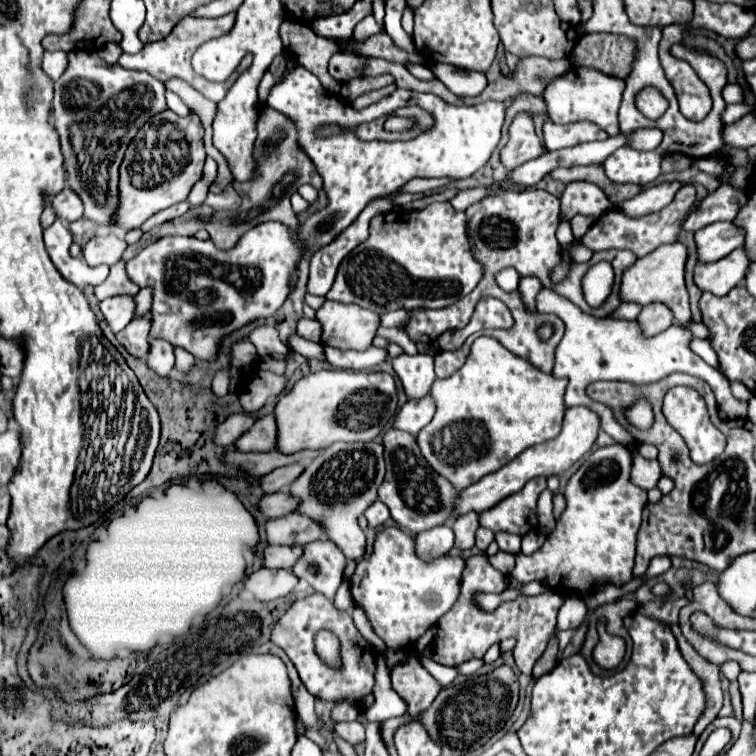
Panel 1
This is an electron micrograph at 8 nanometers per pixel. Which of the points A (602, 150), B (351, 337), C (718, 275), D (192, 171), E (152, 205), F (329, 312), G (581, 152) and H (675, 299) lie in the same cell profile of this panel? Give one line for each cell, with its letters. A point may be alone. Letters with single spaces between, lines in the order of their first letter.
A G
B F
C
D E
H

